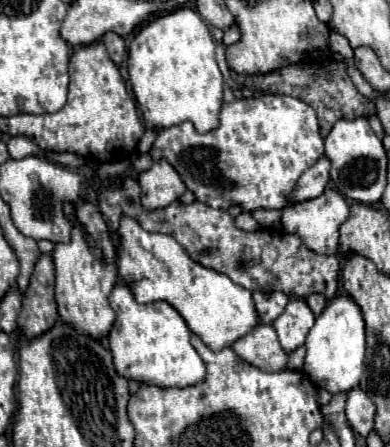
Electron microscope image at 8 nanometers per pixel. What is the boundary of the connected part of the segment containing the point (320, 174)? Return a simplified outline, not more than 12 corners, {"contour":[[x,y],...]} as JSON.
{"contour":[[330,159],[314,163],[298,181],[294,203],[318,197],[330,181]]}

